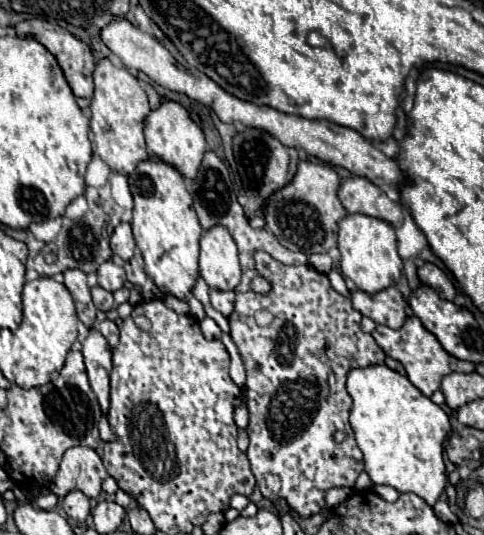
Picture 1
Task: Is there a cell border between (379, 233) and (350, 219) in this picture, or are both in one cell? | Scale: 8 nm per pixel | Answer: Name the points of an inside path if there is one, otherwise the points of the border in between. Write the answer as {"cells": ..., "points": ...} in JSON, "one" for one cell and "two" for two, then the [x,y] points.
{"cells":"one","points":[[378,226],[369,231],[365,224]]}

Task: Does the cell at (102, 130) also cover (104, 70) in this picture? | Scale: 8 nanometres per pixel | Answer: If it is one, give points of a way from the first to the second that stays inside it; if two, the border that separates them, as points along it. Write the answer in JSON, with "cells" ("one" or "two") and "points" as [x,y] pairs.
{"cells":"one","points":[[97,116],[106,102],[110,82]]}

